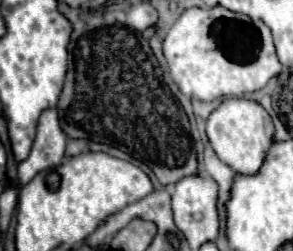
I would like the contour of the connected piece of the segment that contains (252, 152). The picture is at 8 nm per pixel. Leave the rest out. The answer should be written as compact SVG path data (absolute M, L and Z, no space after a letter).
M248 99L222 101L222 105L208 117L206 133L218 159L242 175L258 175L270 145L276 141L272 117L262 105Z

